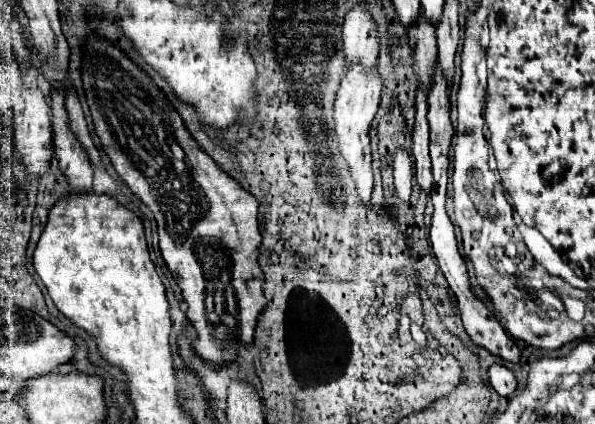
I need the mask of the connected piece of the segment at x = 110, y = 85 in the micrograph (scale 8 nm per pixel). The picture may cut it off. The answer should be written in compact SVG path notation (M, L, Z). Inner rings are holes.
M90 37L86 49L84 49L84 61L82 61L82 81L84 81L84 91L86 91L86 97L88 97L88 105L90 105L90 111L92 111L92 119L94 119L94 127L96 127L96 135L100 137L100 143L102 143L102 149L104 153L110 157L118 177L128 185L128 189L140 197L140 201L154 213L156 217L156 223L158 223L158 235L160 235L160 253L168 265L168 269L174 273L176 277L176 283L178 287L182 289L182 295L188 303L188 321L190 325L196 329L198 333L198 339L194 343L194 349L198 351L198 355L202 355L202 359L214 363L214 365L222 365L222 363L230 363L236 359L236 353L238 353L238 343L250 343L252 337L254 337L254 327L256 327L256 317L258 313L262 311L264 307L264 293L262 293L262 271L258 267L258 247L260 247L260 229L258 229L258 201L252 199L250 193L246 193L244 189L240 189L232 177L228 177L196 143L194 139L190 137L190 133L186 131L180 115L170 107L170 103L162 97L162 93L158 91L158 87L152 83L152 79L138 67L134 65L120 49L112 47L110 43L106 41L100 41L100 39L94 39Z

